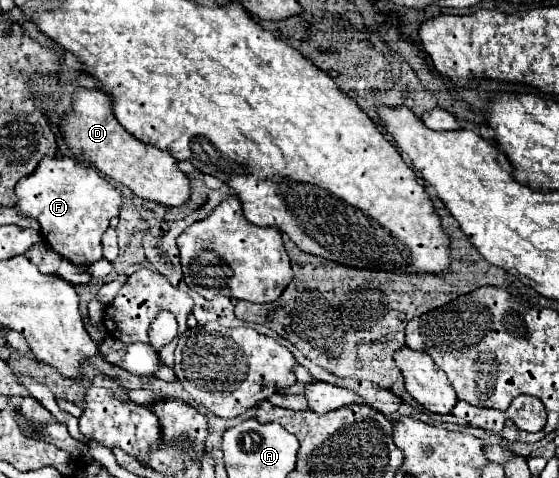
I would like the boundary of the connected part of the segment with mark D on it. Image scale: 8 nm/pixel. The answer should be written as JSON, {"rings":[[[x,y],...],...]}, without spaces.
{"rings":[[[76,89],[72,93],[70,111],[66,111],[60,119],[60,133],[70,147],[70,151],[94,165],[102,175],[114,179],[116,183],[126,185],[134,195],[162,203],[166,207],[178,207],[188,201],[190,197],[190,183],[188,177],[178,169],[178,161],[152,147],[134,135],[130,135],[110,111],[110,99],[106,93],[96,89]]]}

